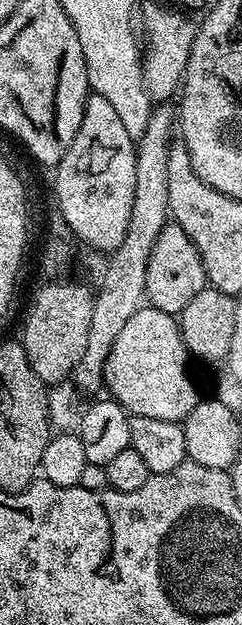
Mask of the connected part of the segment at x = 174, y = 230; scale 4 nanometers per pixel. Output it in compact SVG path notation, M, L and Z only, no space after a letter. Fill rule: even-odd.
M169 221L155 237L155 245L147 261L147 281L145 282L145 298L148 306L159 309L174 317L180 316L188 303L207 285L201 254L195 249L191 237L183 233L178 223Z

